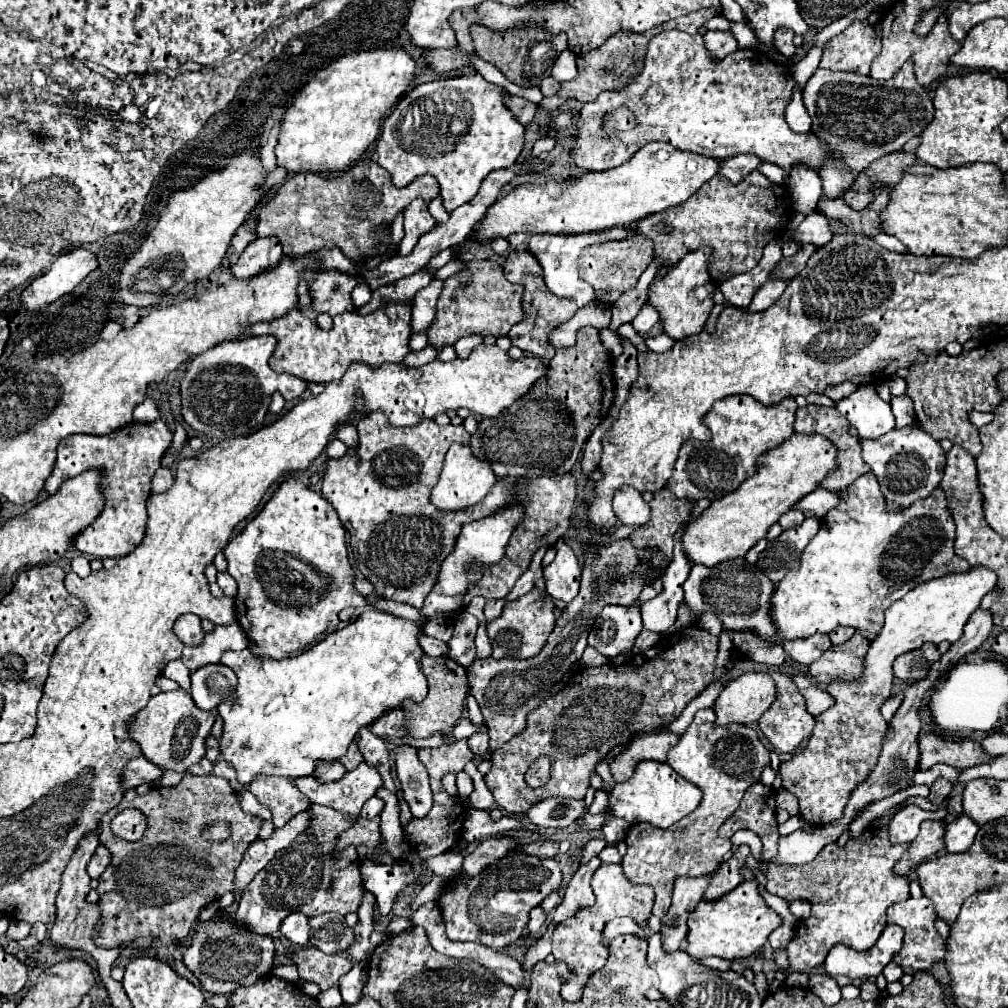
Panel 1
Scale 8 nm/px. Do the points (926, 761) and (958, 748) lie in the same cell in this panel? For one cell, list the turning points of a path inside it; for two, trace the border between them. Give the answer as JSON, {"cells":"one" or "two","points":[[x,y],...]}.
{"cells":"one","points":[[943,754]]}

